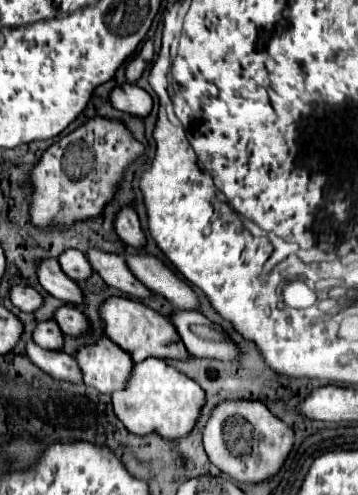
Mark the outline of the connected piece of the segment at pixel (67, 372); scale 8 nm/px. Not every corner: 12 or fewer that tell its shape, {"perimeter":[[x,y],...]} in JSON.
{"perimeter":[[28,341],[26,355],[54,379],[82,381],[74,357]]}

